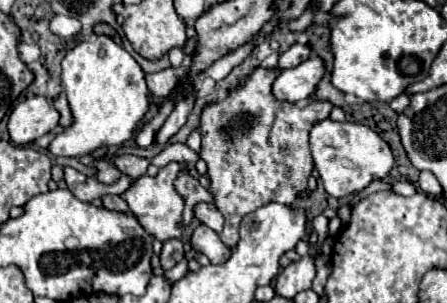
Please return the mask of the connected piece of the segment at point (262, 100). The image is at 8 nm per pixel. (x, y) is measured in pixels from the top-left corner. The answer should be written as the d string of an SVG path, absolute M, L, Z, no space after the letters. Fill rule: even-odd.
M255 67L251 75L223 99L207 103L201 111L199 133L203 137L199 157L207 161L211 185L215 195L215 207L225 217L221 241L227 247L235 247L239 241L239 225L247 213L277 201L293 205L301 191L307 189L307 179L313 171L309 129L315 121L329 117L333 105L329 101L289 103L277 101L271 93L271 85L281 71Z

